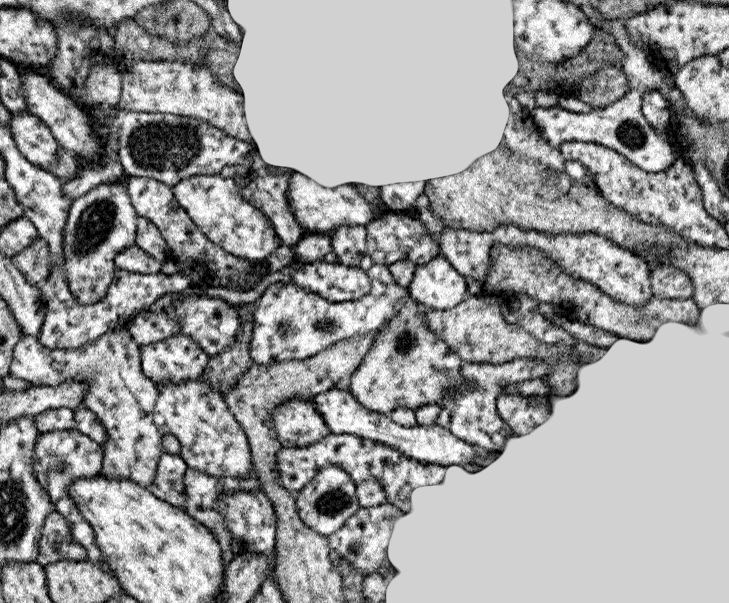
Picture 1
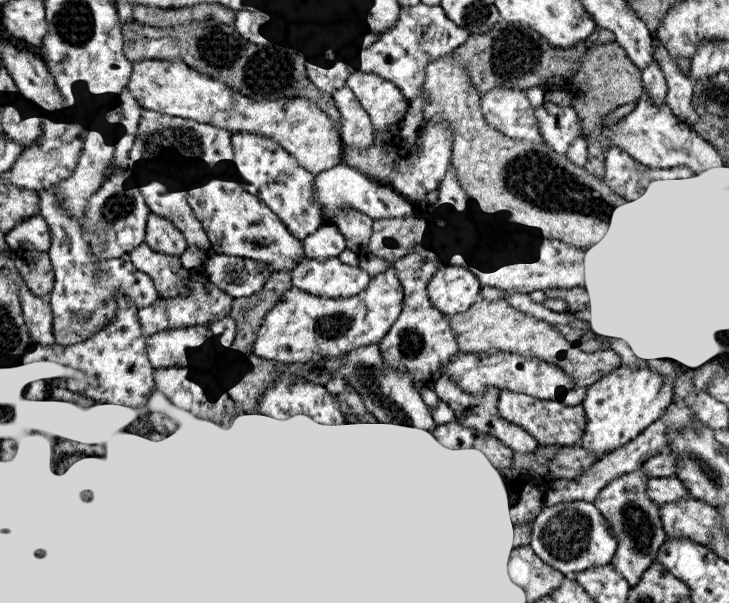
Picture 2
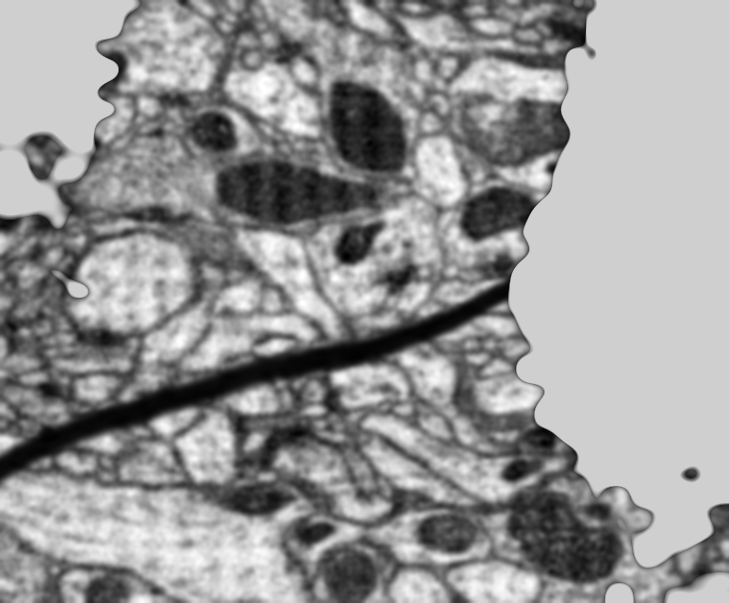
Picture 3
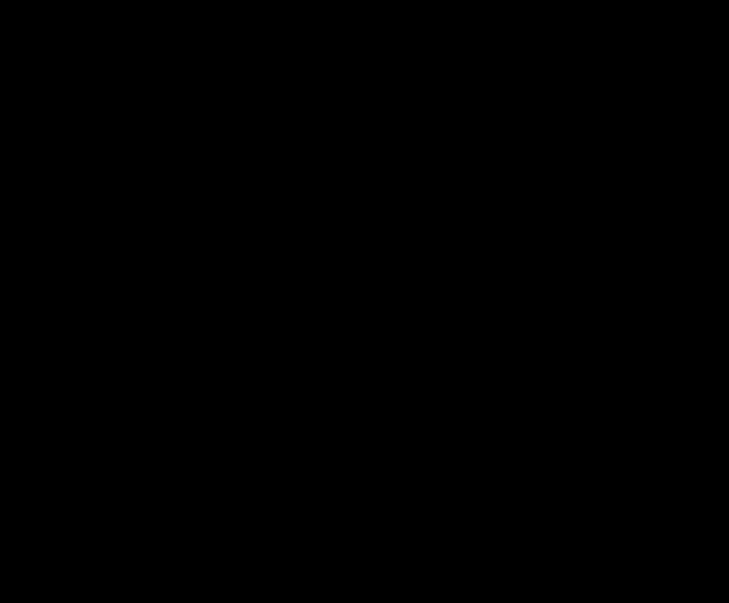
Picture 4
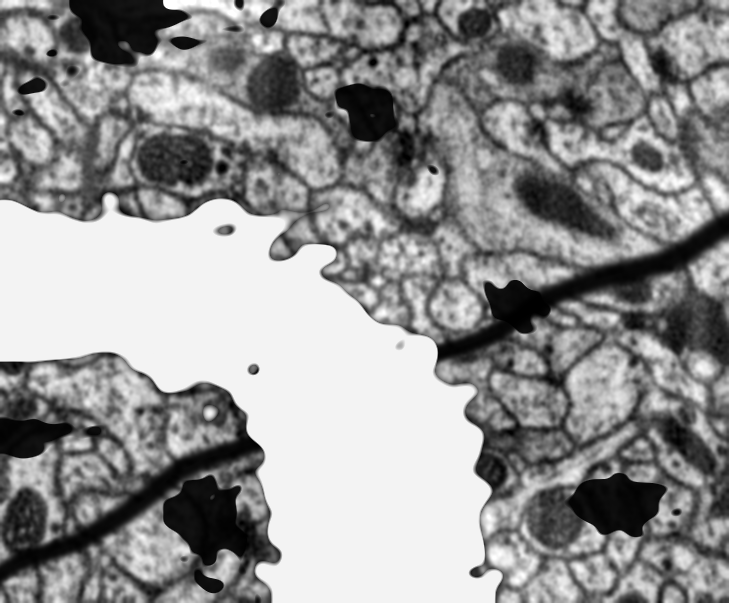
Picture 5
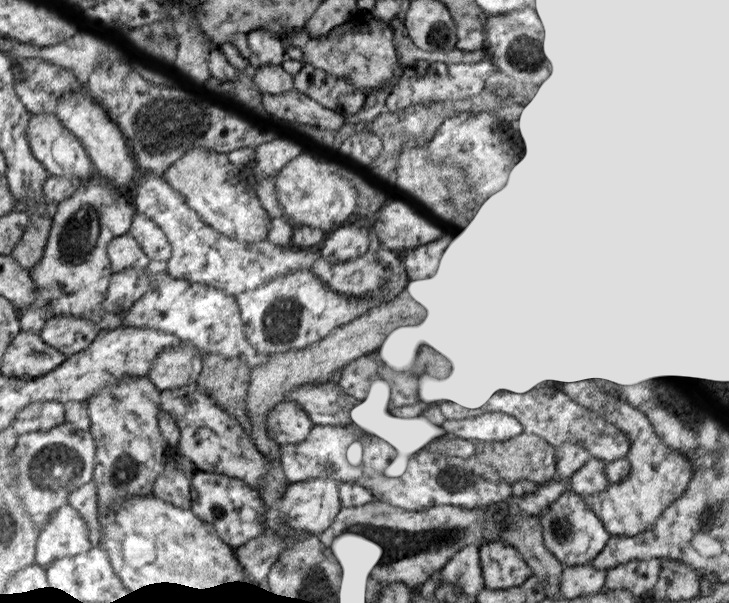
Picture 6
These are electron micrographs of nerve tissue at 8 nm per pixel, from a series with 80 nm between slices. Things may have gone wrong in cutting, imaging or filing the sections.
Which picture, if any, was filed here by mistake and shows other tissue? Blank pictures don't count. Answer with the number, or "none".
3

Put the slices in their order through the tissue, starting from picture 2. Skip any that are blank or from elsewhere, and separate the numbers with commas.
2, 5, 1, 6

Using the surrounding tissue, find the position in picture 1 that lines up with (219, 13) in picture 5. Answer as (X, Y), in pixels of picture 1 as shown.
(214, 3)

